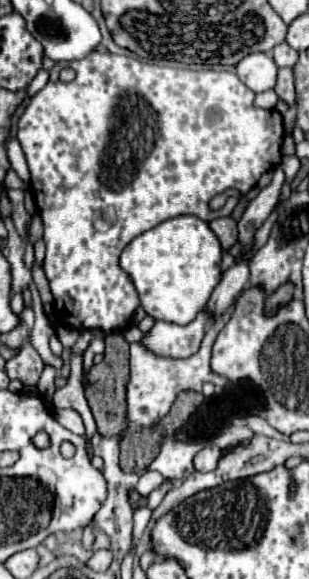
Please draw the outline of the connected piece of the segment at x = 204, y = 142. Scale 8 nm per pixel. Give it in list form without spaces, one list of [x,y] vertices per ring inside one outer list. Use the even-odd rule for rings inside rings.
[[[92,51],[88,53],[84,59],[78,61],[60,61],[54,65],[54,69],[50,71],[50,81],[48,85],[36,93],[30,99],[30,105],[26,107],[24,115],[18,121],[18,141],[22,145],[22,151],[28,159],[28,167],[30,167],[30,191],[34,193],[34,201],[38,207],[38,213],[42,217],[44,223],[44,243],[46,243],[46,257],[44,257],[44,273],[46,279],[50,283],[50,291],[54,297],[54,313],[58,317],[58,321],[62,321],[66,327],[76,329],[76,331],[86,331],[86,329],[98,329],[104,333],[114,333],[114,331],[126,331],[132,323],[132,315],[136,311],[136,307],[140,305],[140,297],[136,293],[136,287],[132,285],[132,279],[128,277],[128,273],[122,271],[120,267],[120,253],[122,249],[140,233],[156,227],[158,223],[178,217],[178,215],[196,215],[202,221],[212,221],[218,217],[226,217],[232,213],[232,209],[236,207],[238,199],[230,197],[226,201],[226,205],[220,211],[210,211],[208,209],[208,201],[226,191],[226,189],[238,189],[242,193],[248,193],[260,179],[262,173],[274,169],[280,159],[280,145],[284,139],[284,125],[282,125],[282,117],[276,109],[260,109],[254,105],[254,93],[242,83],[238,81],[238,75],[232,71],[212,71],[212,69],[204,69],[204,71],[190,71],[190,69],[172,69],[172,67],[158,67],[158,65],[150,65],[132,57],[124,57],[124,55],[114,55],[108,51]],[[64,67],[72,67],[76,71],[76,79],[70,83],[62,83],[58,79],[58,73]]]

